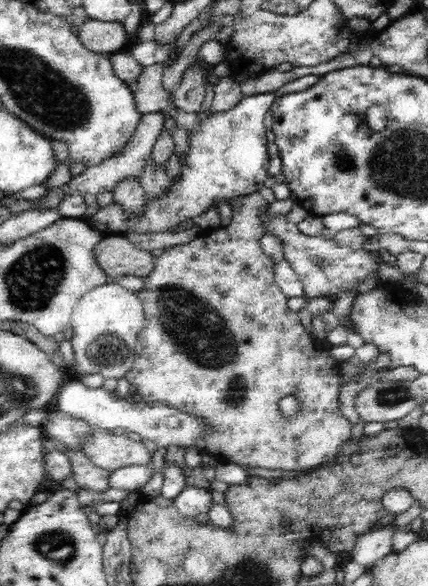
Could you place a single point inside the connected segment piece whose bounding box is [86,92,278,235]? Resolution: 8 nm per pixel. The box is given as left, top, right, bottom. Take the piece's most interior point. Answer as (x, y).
(229, 158)

